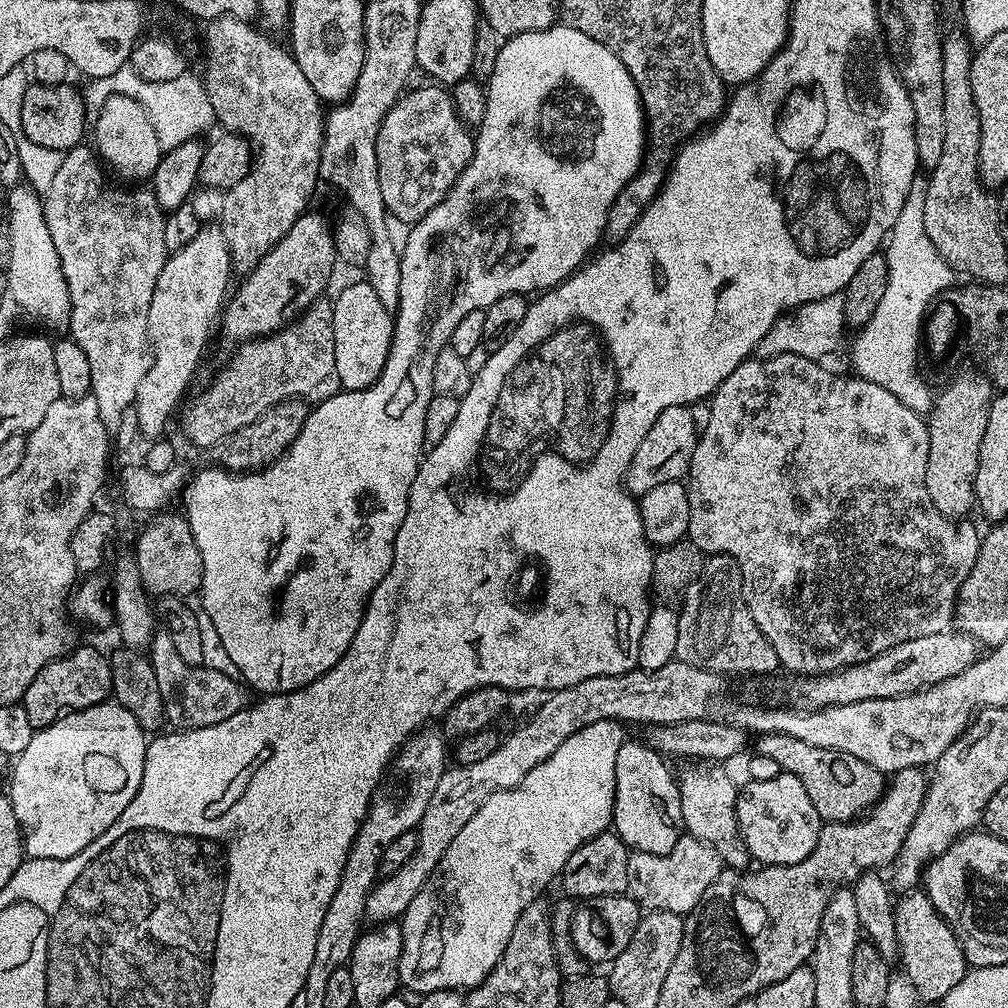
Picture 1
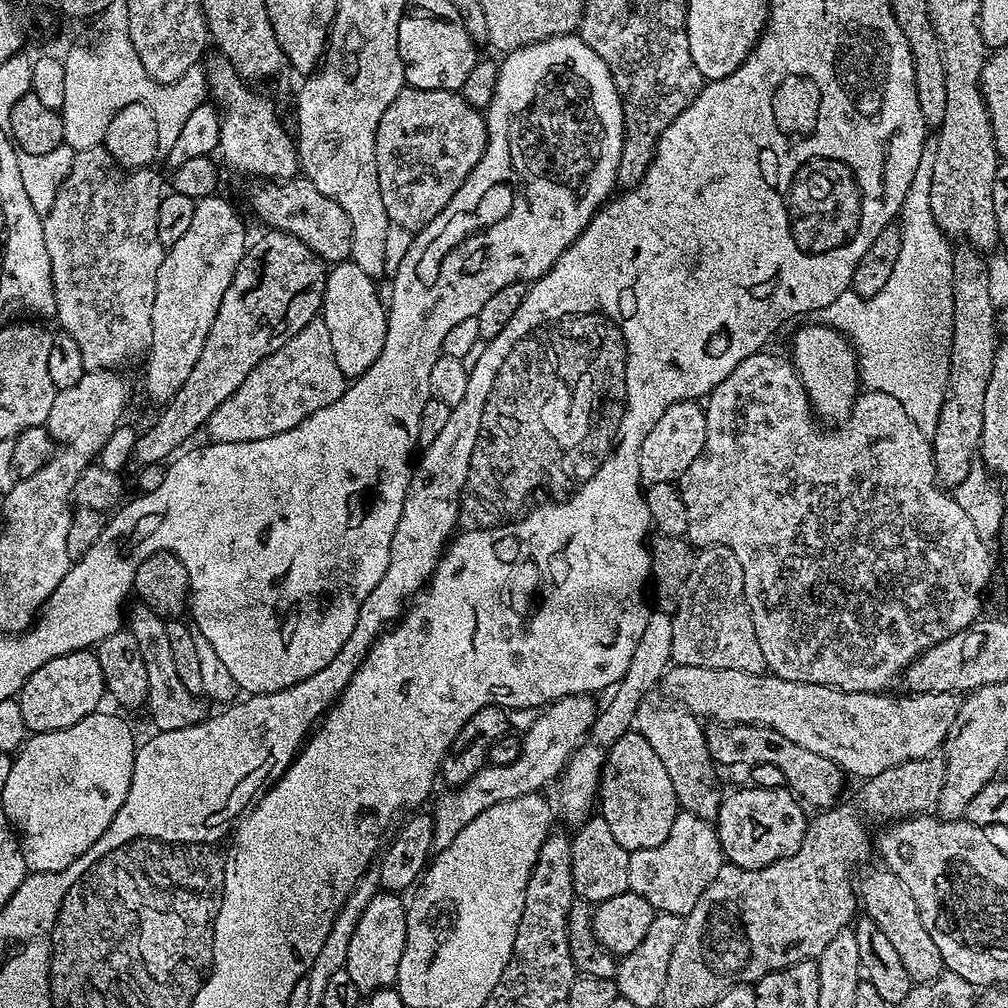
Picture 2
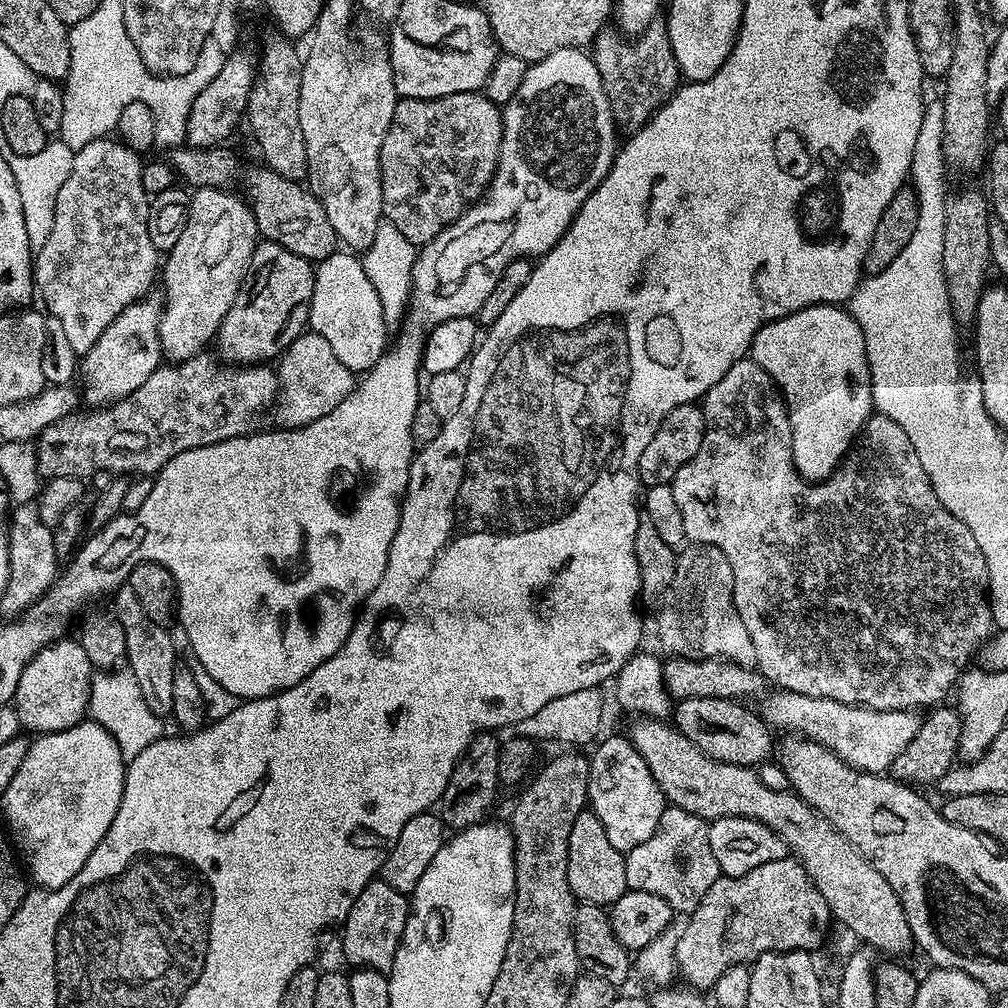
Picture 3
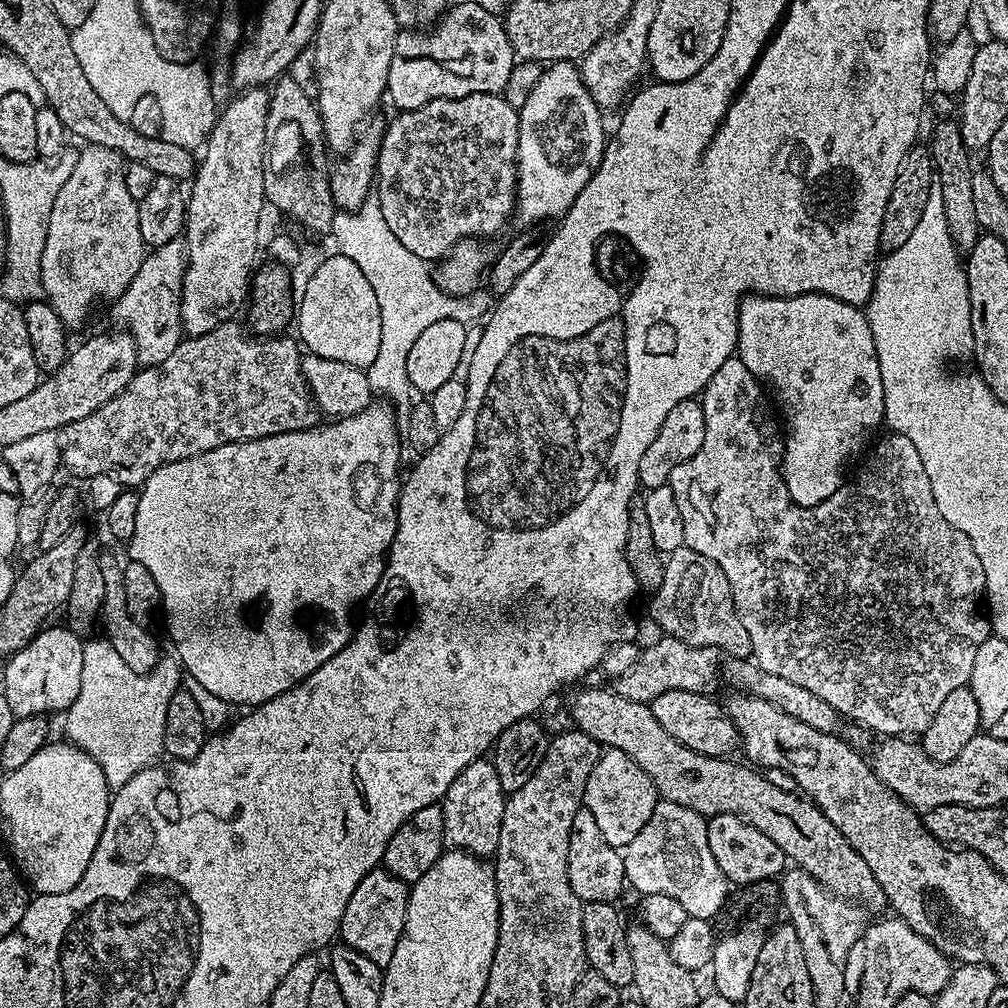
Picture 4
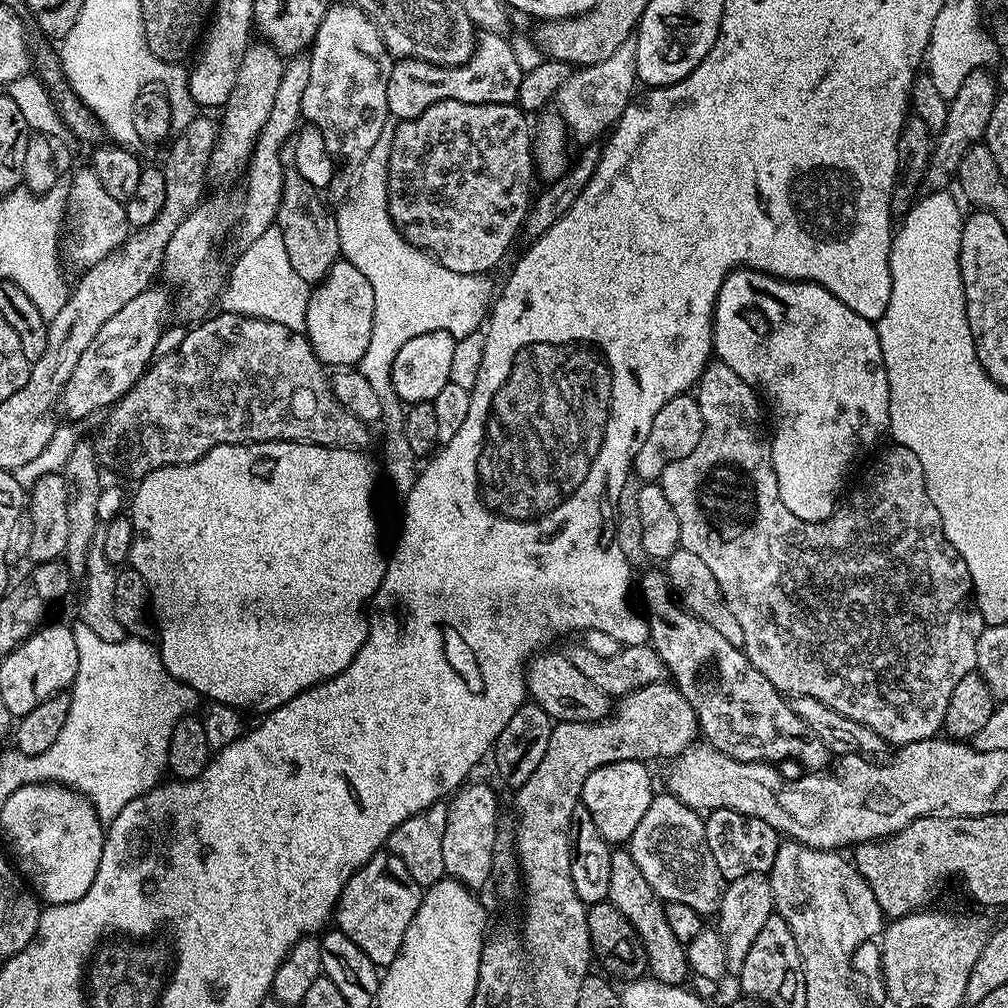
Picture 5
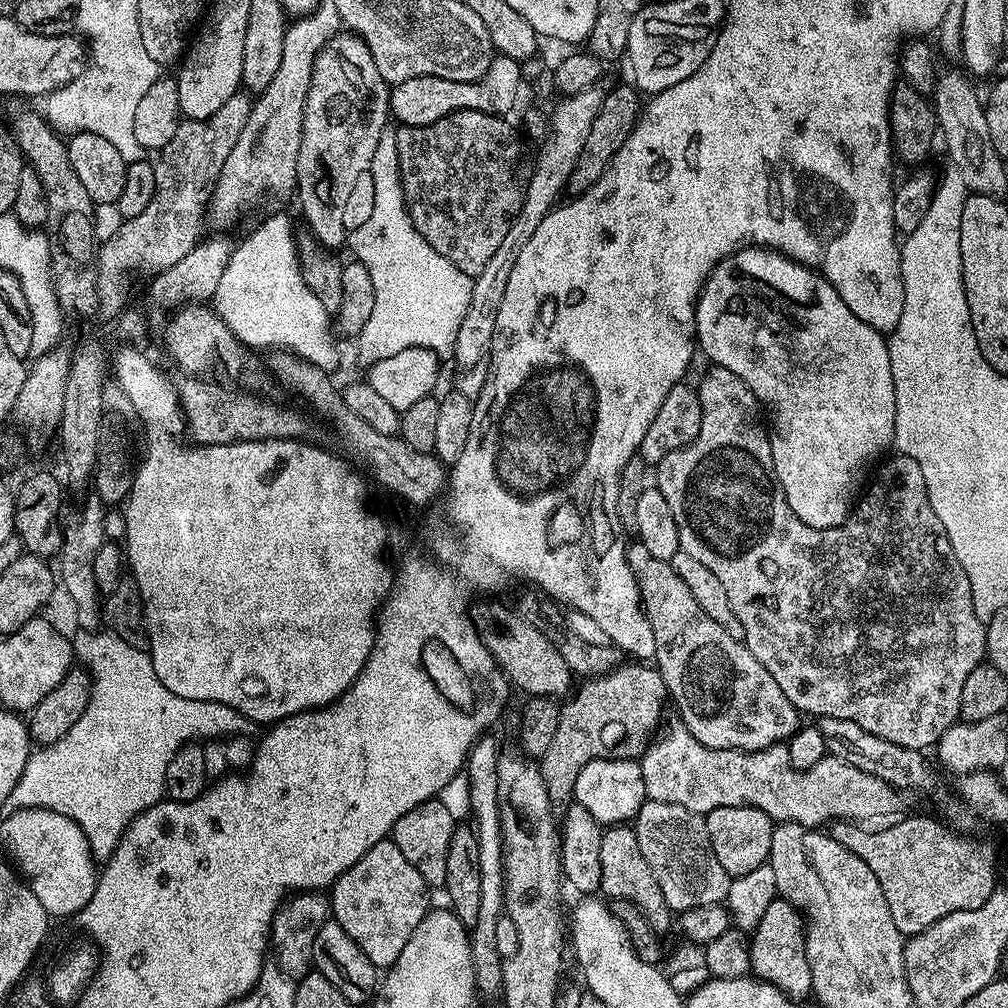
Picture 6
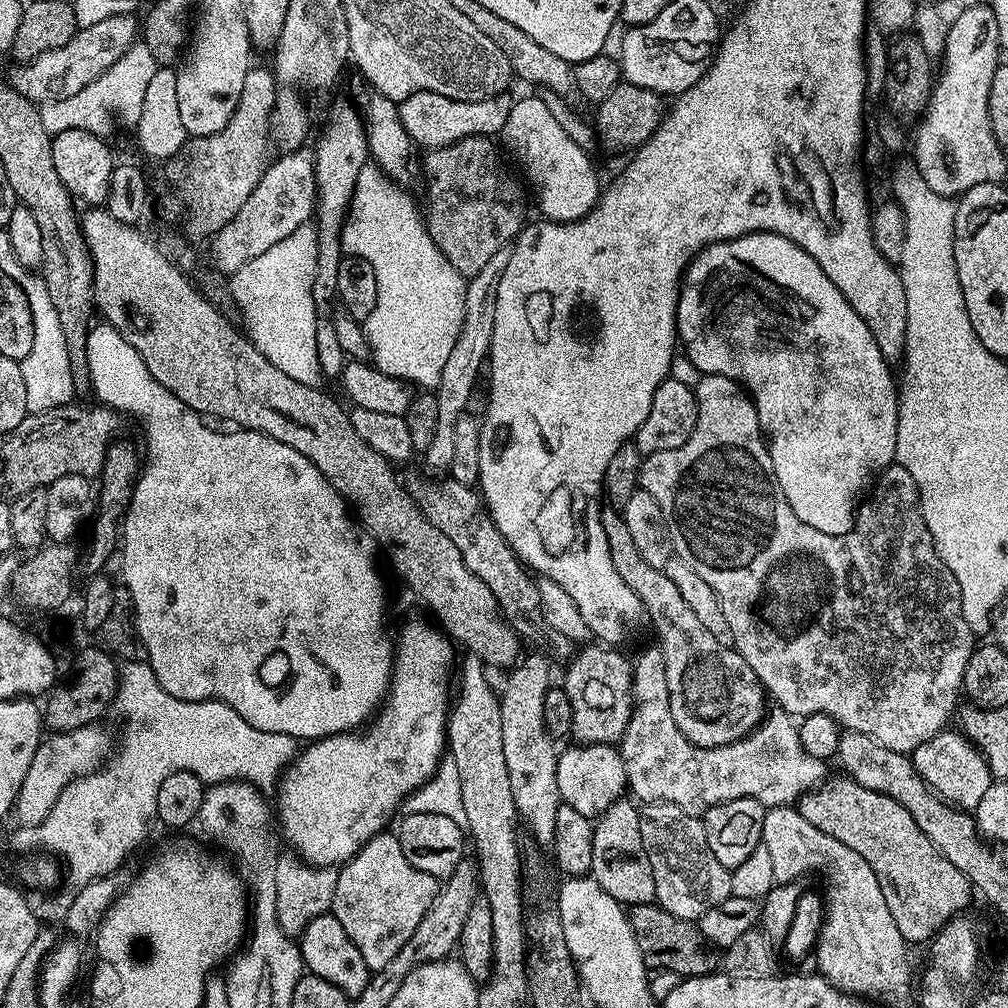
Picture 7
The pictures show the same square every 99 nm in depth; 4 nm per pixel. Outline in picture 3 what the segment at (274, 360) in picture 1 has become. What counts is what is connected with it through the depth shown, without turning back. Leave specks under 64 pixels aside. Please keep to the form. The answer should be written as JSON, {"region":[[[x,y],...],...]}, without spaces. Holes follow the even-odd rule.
{"region":[[[311,330],[303,331],[284,349],[278,360],[278,375],[280,390],[274,413],[281,429],[301,428],[330,414],[330,410],[346,399],[358,383],[354,373],[338,362],[330,342]]]}

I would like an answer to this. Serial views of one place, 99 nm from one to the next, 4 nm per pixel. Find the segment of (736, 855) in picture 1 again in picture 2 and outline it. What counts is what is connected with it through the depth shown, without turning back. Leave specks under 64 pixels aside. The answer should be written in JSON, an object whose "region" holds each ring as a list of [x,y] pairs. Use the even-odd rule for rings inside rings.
{"region":[[[649,695],[640,701],[636,711],[635,731],[640,732],[646,742],[650,742],[654,754],[658,754],[662,766],[666,766],[666,774],[670,774],[670,782],[674,782],[677,805],[683,811],[693,812],[698,818],[715,821],[716,815],[720,813],[722,792],[716,789],[717,769],[704,737],[705,725],[693,712],[667,695],[656,695]]]}

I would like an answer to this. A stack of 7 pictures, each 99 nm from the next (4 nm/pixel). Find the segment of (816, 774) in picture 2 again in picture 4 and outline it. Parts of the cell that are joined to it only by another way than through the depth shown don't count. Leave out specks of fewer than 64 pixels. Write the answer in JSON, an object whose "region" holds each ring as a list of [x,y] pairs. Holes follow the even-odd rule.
{"region":[[[666,690],[666,694],[658,694],[658,698],[652,700],[650,707],[654,718],[658,718],[662,730],[666,730],[666,734],[670,734],[672,738],[678,738],[678,742],[682,742],[684,746],[690,746],[690,750],[694,750],[698,754],[721,758],[731,757],[732,751],[737,751],[738,737],[734,722],[728,716],[725,705],[718,704],[711,695],[690,690]]]}

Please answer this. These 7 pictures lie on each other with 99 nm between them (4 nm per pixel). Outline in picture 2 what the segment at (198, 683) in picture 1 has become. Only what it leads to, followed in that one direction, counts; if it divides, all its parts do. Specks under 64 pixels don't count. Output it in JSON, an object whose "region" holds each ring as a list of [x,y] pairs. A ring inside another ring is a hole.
{"region":[[[133,603],[128,612],[130,630],[142,650],[142,659],[146,661],[146,679],[148,681],[148,703],[146,712],[152,715],[153,729],[156,732],[182,730],[191,724],[200,724],[209,715],[209,705],[197,693],[182,686],[178,673],[174,671],[174,658],[170,654],[170,638],[166,638],[165,621],[154,610],[142,603]]]}

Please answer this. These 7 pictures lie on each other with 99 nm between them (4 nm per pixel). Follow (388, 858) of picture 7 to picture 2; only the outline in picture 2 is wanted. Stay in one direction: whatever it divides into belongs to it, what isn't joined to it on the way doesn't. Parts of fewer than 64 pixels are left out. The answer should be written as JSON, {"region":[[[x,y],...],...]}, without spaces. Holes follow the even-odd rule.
{"region":[[[379,891],[374,898],[370,898],[370,906],[362,910],[362,918],[358,918],[358,926],[354,926],[354,935],[350,937],[350,950],[346,950],[346,962],[343,971],[350,974],[354,986],[358,986],[361,994],[375,992],[378,988],[393,987],[398,978],[398,962],[402,962],[402,950],[406,946],[406,922],[408,910],[397,893]]]}

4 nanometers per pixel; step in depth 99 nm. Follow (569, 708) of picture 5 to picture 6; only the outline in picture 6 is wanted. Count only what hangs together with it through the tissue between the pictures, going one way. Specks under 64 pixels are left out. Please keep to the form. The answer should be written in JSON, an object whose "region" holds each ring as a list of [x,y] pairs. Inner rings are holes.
{"region":[[[480,604],[477,608],[475,605],[470,612],[472,625],[478,630],[486,650],[490,650],[496,659],[496,667],[515,687],[517,684],[522,691],[528,692],[524,694],[529,697],[567,697],[574,688],[574,674],[566,666],[566,660],[562,654],[558,654],[550,638],[538,630],[538,626],[530,626],[530,622],[514,614],[509,605],[508,608],[504,604]]]}

